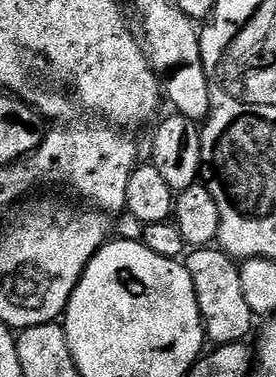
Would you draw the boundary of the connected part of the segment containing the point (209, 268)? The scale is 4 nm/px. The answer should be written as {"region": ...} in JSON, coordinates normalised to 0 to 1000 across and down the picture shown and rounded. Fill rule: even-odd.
{"region":[[[783,653],[721,655],[688,663],[663,687],[707,756],[707,788],[721,798],[728,851],[743,859],[743,897],[761,912],[870,910],[899,902],[917,867],[917,822],[880,790],[880,753],[866,745],[873,721],[862,690]]]}

